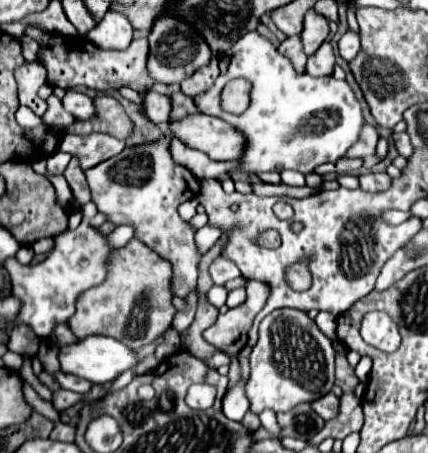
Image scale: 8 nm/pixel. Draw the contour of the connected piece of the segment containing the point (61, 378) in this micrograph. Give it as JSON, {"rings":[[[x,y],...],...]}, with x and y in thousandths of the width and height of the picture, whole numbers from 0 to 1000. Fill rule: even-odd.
{"rings":[[[133,821],[129,839],[133,839],[138,852],[147,852],[152,861],[185,865],[185,870],[199,870],[199,865],[208,865],[208,857],[213,857],[213,843],[208,843],[208,839],[194,839],[194,834],[180,834],[180,830],[166,830],[166,826],[147,826],[147,821]]]}

